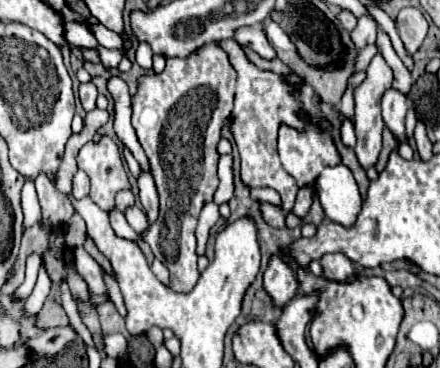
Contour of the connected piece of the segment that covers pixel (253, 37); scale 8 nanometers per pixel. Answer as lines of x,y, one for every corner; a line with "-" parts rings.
254,24
254,28
238,28
238,32
234,34
234,40
254,52
258,52
262,58
274,58
274,50
272,46
268,44
266,36
264,36
264,30
262,30
262,24

